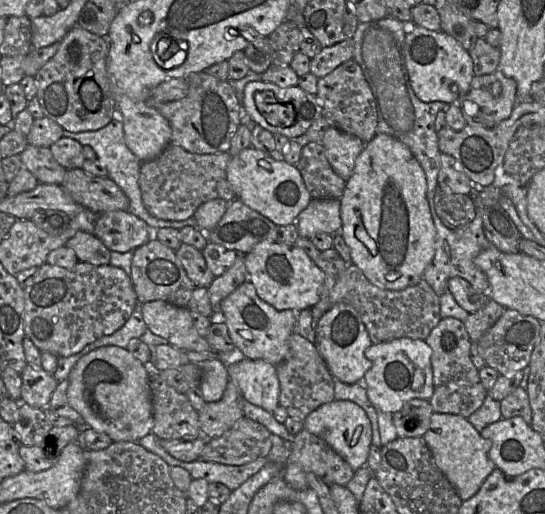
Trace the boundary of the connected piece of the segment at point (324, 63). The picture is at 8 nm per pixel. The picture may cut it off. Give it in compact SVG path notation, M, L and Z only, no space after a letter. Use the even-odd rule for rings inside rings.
M352 39L344 40L321 51L310 60L310 72L318 79L331 73L342 63L353 59Z

